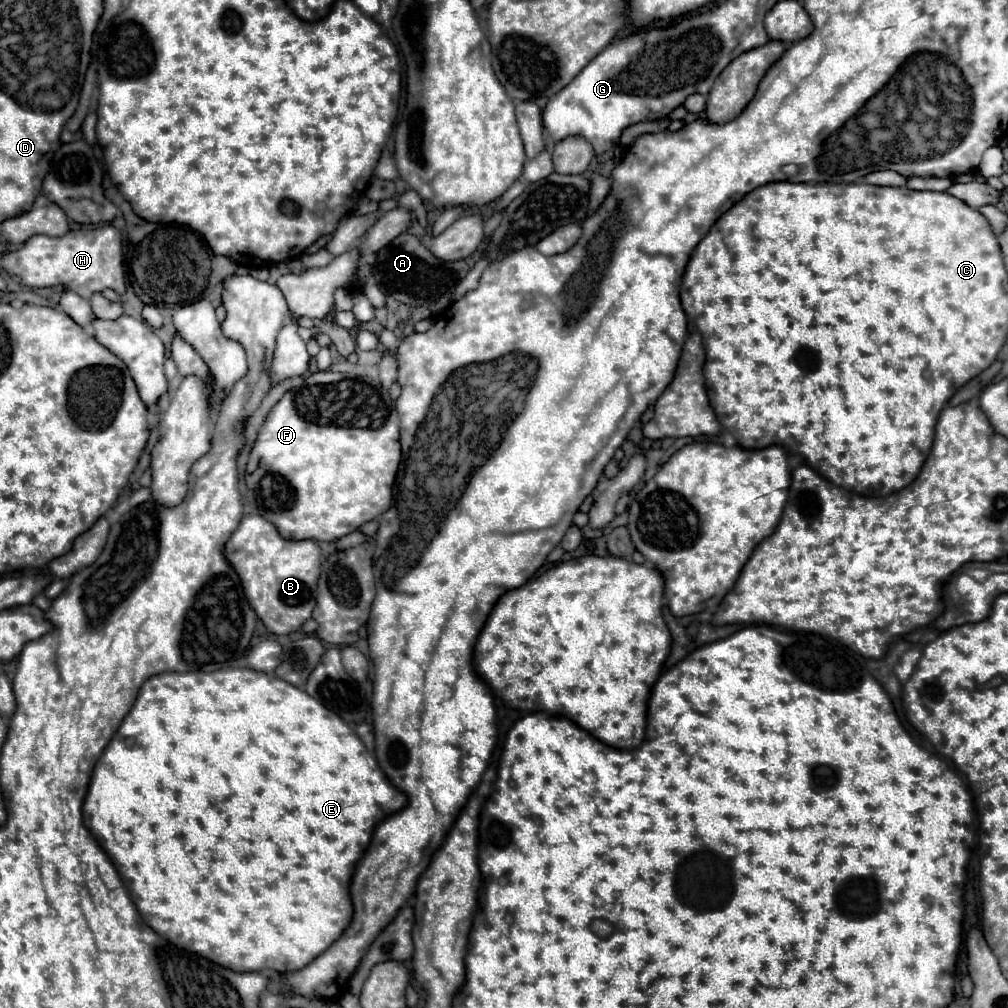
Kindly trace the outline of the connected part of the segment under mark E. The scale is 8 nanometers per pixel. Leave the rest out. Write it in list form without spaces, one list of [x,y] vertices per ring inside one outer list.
[[[221,668],[213,672],[197,670],[183,674],[161,672],[143,682],[137,700],[117,734],[123,738],[113,736],[95,764],[83,802],[83,822],[113,860],[141,918],[157,934],[183,950],[191,950],[235,972],[275,972],[275,966],[299,966],[301,970],[343,934],[353,914],[349,882],[355,864],[371,842],[375,822],[405,808],[407,796],[385,778],[377,760],[363,746],[359,736],[335,712],[327,710],[297,686],[251,668]]]

